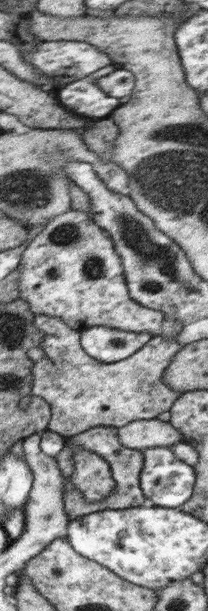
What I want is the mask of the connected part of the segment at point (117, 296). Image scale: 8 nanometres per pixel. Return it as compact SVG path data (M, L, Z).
M74 209L54 217L31 240L19 267L19 297L27 300L34 314L58 316L79 332L102 326L161 335L162 311L144 307L129 295L124 264L112 237L86 211Z

